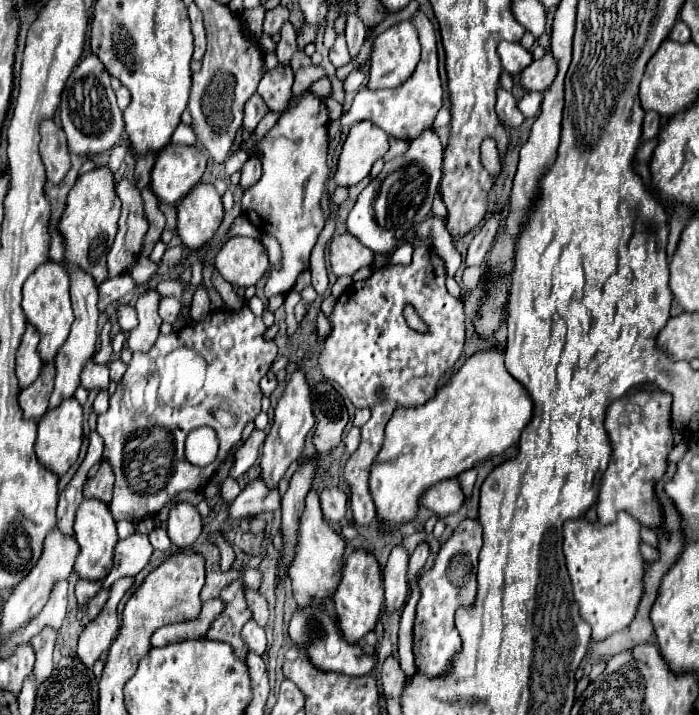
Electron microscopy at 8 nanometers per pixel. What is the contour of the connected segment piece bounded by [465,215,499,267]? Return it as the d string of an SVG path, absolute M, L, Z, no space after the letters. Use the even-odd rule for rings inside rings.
M499 215L485 221L485 225L479 229L479 233L473 237L473 241L469 245L469 253L467 253L467 259L465 259L467 267L483 263L487 251L491 249L491 243L493 243L497 229L499 229Z

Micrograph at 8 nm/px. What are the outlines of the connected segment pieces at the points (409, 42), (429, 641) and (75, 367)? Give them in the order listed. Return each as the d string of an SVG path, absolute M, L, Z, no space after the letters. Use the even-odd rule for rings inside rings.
M401 21L401 23L393 25L393 27L389 27L387 31L379 33L375 43L373 43L371 73L369 73L367 89L387 89L387 87L401 85L405 79L409 79L409 75L417 67L419 53L421 53L419 35L417 35L417 29L415 29L415 25L411 21Z
M465 517L453 535L441 545L435 565L421 575L421 599L417 605L415 617L415 637L413 637L413 653L415 665L419 673L437 677L445 675L451 659L461 647L461 637L455 627L455 611L459 605L469 605L475 599L477 591L477 555L481 551L481 525L473 517Z
M65 265L65 269L69 271L69 277L71 277L71 301L73 301L73 311L75 311L75 323L71 327L67 341L63 343L63 347L59 349L59 353L55 357L57 379L55 379L55 391L49 401L49 409L55 409L61 401L75 395L75 389L81 385L81 381L79 381L81 369L85 367L87 361L91 361L91 357L95 355L95 349L97 349L97 319L99 319L97 287L91 281L91 275L77 271L77 267Z

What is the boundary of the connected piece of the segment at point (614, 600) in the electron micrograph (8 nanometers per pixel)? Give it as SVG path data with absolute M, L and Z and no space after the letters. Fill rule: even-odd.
M619 513L615 523L591 523L585 517L569 519L563 527L563 553L575 591L581 617L593 627L593 641L605 641L615 631L625 629L643 597L645 559L641 555L641 523L627 513Z

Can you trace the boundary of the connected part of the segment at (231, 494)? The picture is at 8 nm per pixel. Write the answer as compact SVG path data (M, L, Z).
M225 479L225 483L223 483L223 487L221 487L221 499L225 501L225 503L231 503L235 497L239 495L239 485L237 485L237 481L235 479Z

